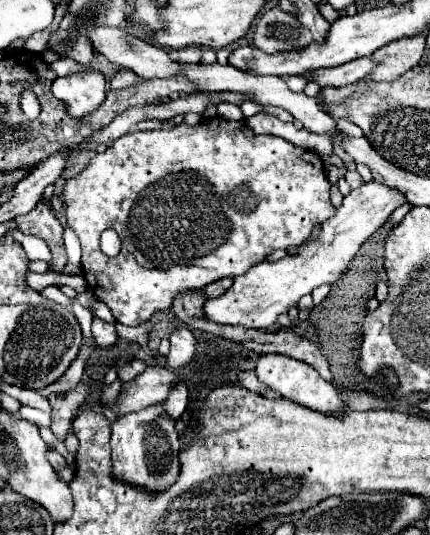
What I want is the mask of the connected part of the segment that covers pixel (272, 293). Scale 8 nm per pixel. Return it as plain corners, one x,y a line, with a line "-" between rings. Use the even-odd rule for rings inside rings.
375,180
355,188
349,196
343,198
343,204
335,210
331,220
321,224
321,232
315,240
307,240
297,248
297,254
285,256
281,260
269,262
263,260
257,266
251,266
245,274
233,280
233,286
219,298
209,298
205,302
205,318
217,324
231,326
251,326
267,330
277,322
277,316
289,312
297,306
299,298
311,294
321,284
333,284
339,280
351,258
357,254
361,244
385,224
391,212
405,202
405,196
399,190
377,184

